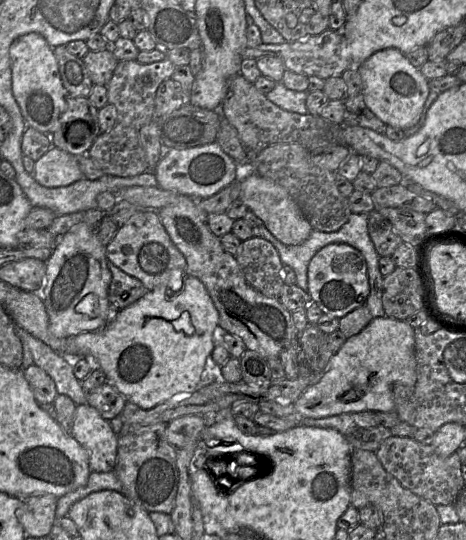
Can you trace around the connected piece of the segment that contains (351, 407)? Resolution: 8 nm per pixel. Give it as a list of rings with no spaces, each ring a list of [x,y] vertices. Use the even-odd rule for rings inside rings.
[[[388,316],[372,319],[362,331],[347,339],[343,346],[333,354],[325,370],[312,381],[311,385],[294,403],[296,415],[319,419],[362,411],[395,411],[393,387],[396,384],[414,386],[417,381],[414,333],[414,328],[403,320]]]

